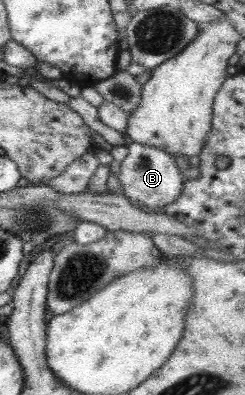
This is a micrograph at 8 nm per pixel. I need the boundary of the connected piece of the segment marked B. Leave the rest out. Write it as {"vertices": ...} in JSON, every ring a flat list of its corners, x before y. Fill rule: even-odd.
{"vertices":[[131,143,126,147,128,153,120,162,120,169,116,177,117,182,123,186,119,194,135,202,141,202,143,206,161,211,163,206,172,203,172,200,175,200,181,192,183,177,174,158,160,148,137,143]]}

